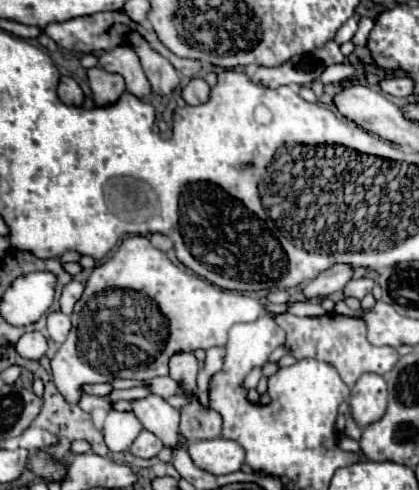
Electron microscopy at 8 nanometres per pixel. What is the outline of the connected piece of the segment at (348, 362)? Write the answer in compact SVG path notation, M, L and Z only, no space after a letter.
M280 314L276 316L280 328L286 330L286 344L292 350L292 356L302 360L302 358L314 358L326 364L332 364L342 382L352 388L356 380L364 372L376 372L376 374L386 374L400 358L398 350L392 346L372 346L366 338L366 324L362 318L348 318L348 316L336 316L336 314L324 314L318 318L298 318Z

